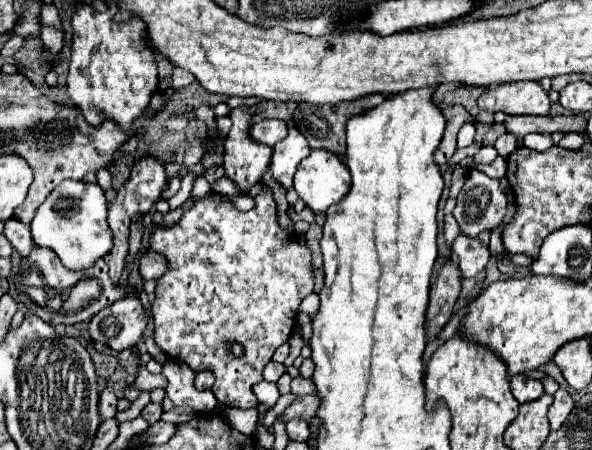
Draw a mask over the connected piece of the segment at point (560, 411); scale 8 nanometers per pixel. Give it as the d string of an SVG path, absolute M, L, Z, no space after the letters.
M560 388L560 390L554 394L554 404L552 404L550 410L548 410L548 420L550 420L552 430L558 430L558 428L564 424L564 420L566 420L568 414L572 412L572 408L574 408L574 402L572 402L570 394Z

